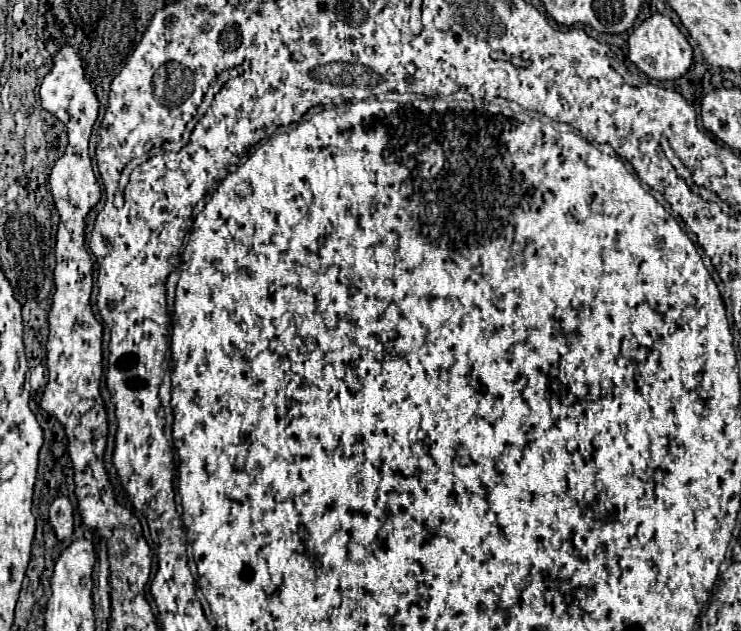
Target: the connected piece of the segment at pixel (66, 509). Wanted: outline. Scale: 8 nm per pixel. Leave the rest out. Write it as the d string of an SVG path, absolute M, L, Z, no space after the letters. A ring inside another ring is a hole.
M59 496L53 500L53 504L49 508L49 522L51 522L59 540L65 540L73 534L73 526L75 526L73 514L75 514L73 504L67 496Z

